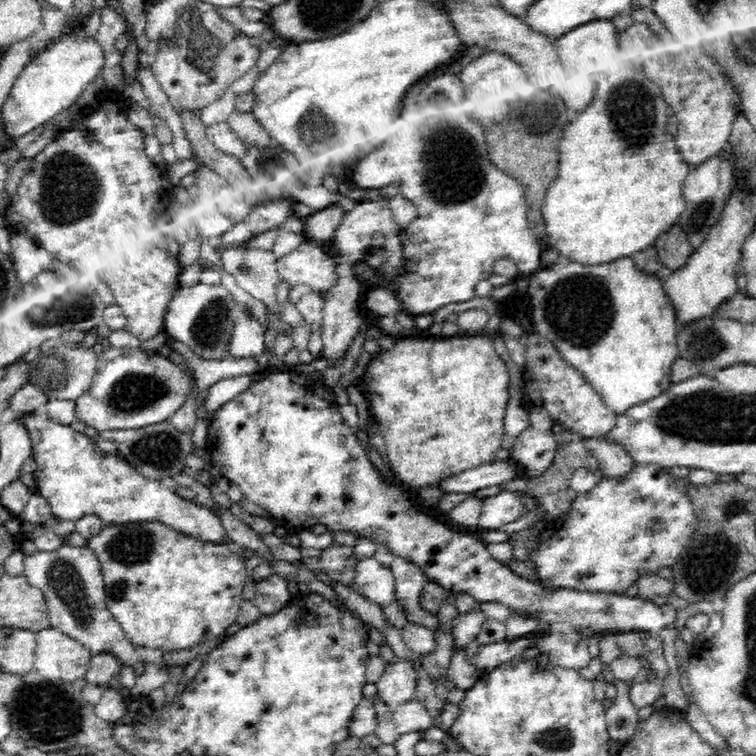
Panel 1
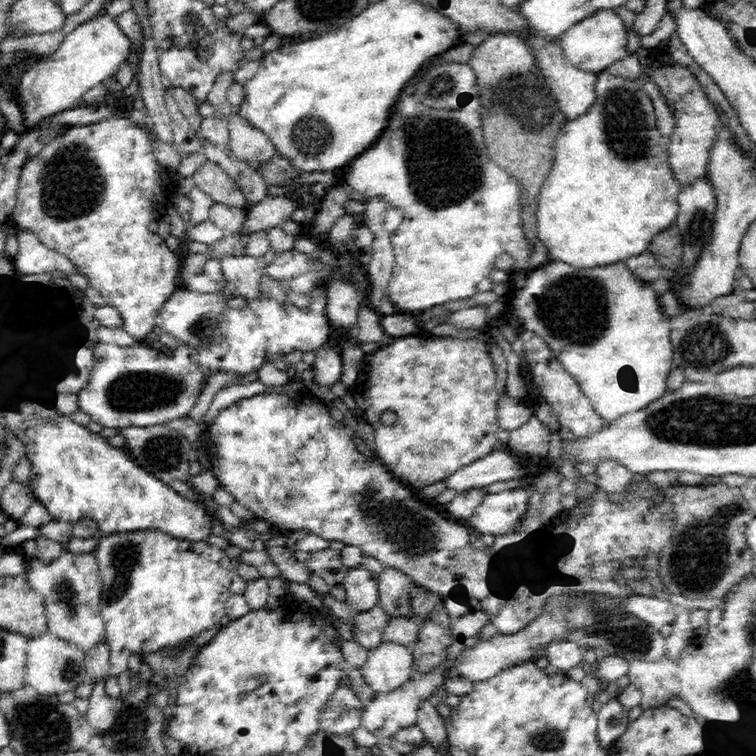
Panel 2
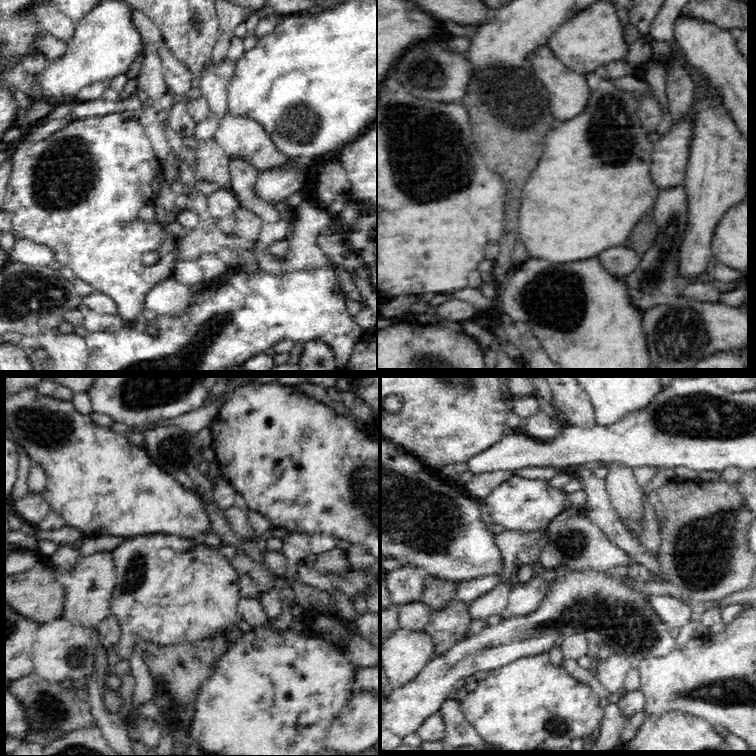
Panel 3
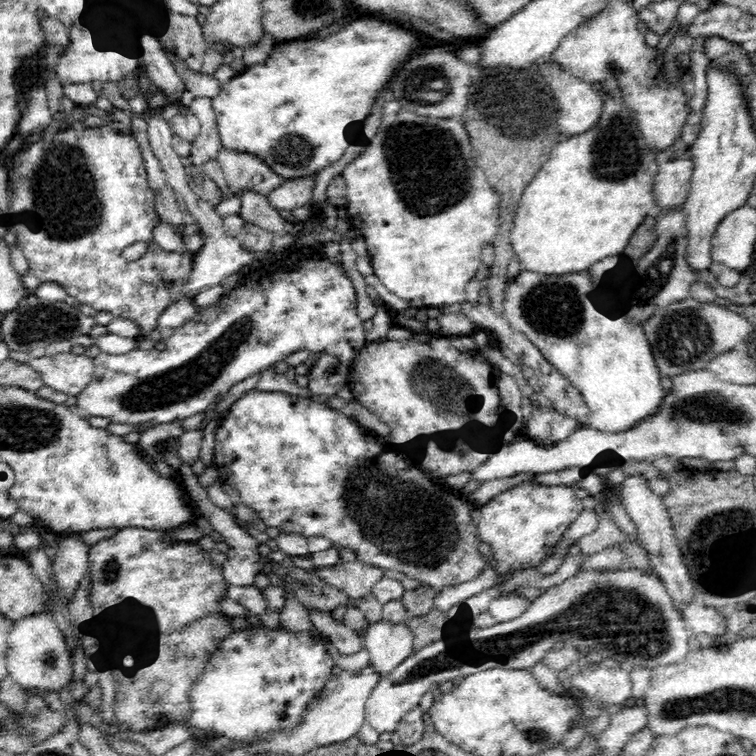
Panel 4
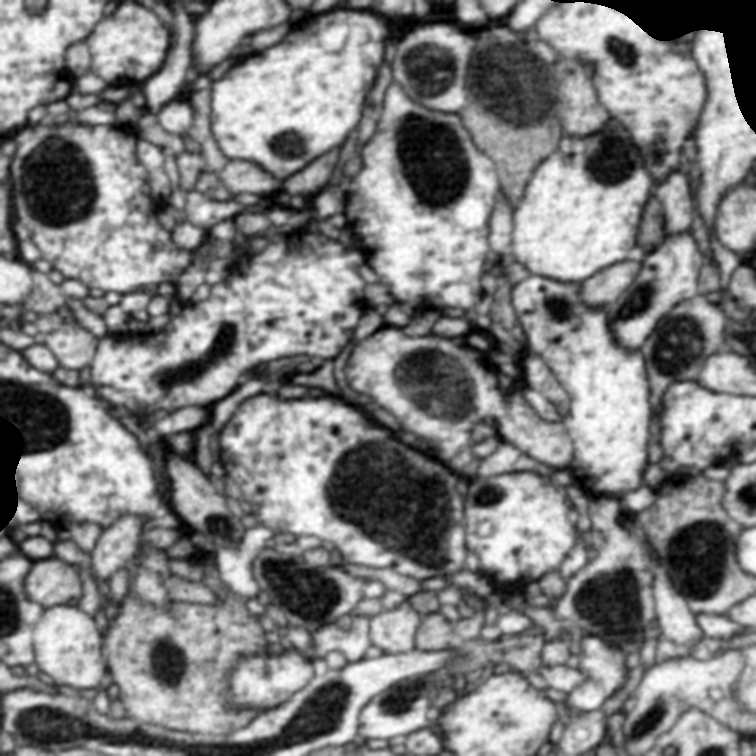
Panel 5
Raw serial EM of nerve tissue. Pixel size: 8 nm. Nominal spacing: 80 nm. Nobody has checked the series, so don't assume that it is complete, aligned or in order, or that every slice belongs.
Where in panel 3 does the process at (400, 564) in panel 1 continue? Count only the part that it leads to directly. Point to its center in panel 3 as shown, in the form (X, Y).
(405, 584)

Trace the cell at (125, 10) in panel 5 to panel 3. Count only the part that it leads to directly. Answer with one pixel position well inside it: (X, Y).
(107, 43)

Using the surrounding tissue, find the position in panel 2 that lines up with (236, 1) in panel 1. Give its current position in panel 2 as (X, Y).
(236, 2)

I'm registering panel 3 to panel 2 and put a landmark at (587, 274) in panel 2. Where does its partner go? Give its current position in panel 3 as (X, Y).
(569, 266)

